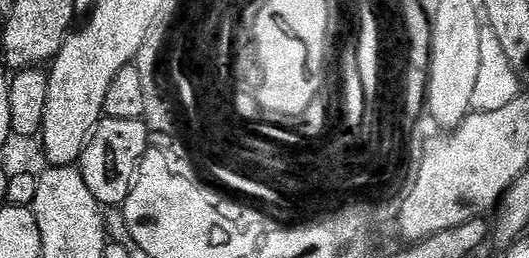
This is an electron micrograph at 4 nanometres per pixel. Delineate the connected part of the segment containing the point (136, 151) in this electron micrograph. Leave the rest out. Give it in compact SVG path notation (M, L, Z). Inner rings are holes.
M102 117L89 137L89 143L83 148L79 169L83 184L91 188L91 196L102 208L124 207L127 196L133 187L137 169L143 156L150 149L148 144L149 130L140 118L135 120L115 120Z

